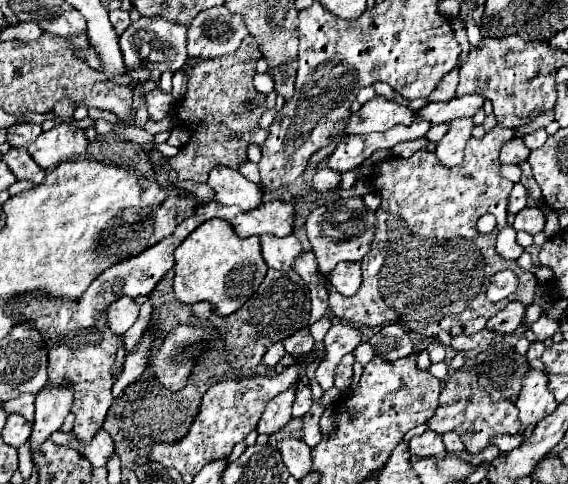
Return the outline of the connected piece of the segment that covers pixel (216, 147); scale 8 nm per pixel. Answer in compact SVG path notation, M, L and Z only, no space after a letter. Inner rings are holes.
M248 35L240 47L230 53L222 55L218 59L190 59L190 65L196 65L190 69L188 75L188 93L178 103L176 115L188 123L190 141L180 149L178 155L166 157L160 151L152 153L152 167L156 167L154 175L158 185L162 189L174 187L170 181L170 171L176 171L178 181L194 181L194 183L206 183L206 175L210 173L210 167L226 165L230 169L240 169L246 161L246 149L254 143L258 147L264 145L270 131L262 129L258 125L260 117L266 111L266 95L258 93L252 85L254 77L254 61L258 59L258 43L254 43L254 37ZM200 119L200 121L190 121Z

